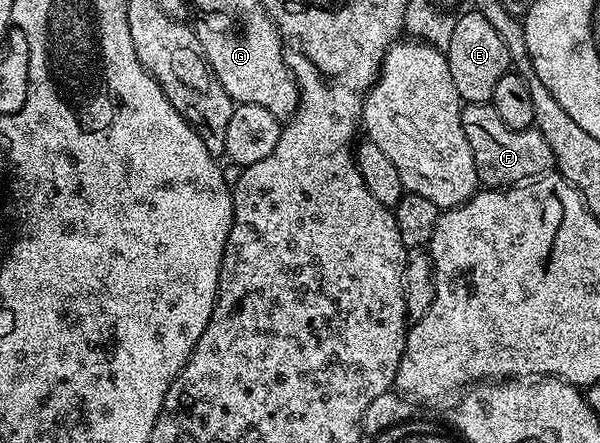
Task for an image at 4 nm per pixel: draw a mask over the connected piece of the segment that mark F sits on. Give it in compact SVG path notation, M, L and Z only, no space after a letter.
M469 103L461 113L461 129L465 129L465 141L473 149L473 161L477 165L479 182L487 189L506 189L534 181L555 167L555 157L542 133L535 127L523 131L509 129L494 107L486 103Z

